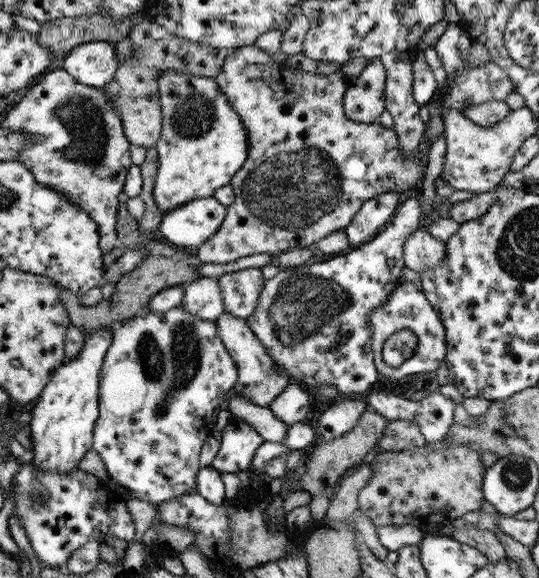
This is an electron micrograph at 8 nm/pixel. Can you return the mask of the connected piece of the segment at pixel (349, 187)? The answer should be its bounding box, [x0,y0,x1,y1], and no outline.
[197,45,428,264]

